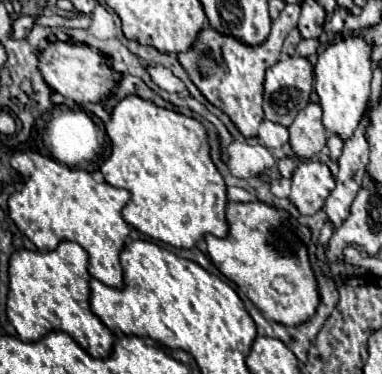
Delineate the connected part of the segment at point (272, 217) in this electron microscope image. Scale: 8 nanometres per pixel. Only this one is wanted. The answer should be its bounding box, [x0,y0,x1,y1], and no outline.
[205,202,321,326]

